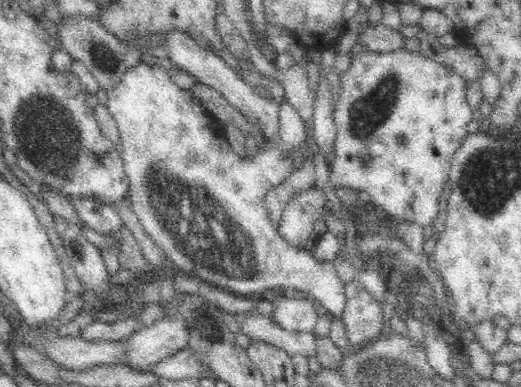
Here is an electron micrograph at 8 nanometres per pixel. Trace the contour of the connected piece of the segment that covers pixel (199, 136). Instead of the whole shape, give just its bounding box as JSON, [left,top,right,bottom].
[105,61,346,317]

